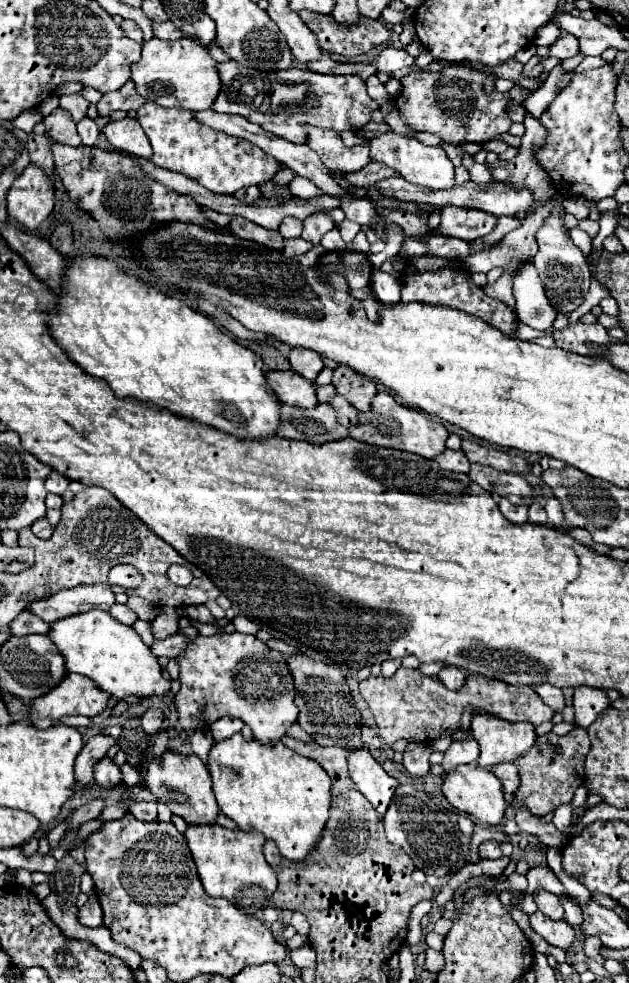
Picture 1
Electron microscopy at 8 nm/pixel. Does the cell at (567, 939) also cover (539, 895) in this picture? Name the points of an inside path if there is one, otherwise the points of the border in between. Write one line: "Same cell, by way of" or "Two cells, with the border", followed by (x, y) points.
Two cells, with the border (538, 911), (542, 912), (542, 914), (545, 914), (545, 917), (551, 918), (555, 921), (564, 919)

